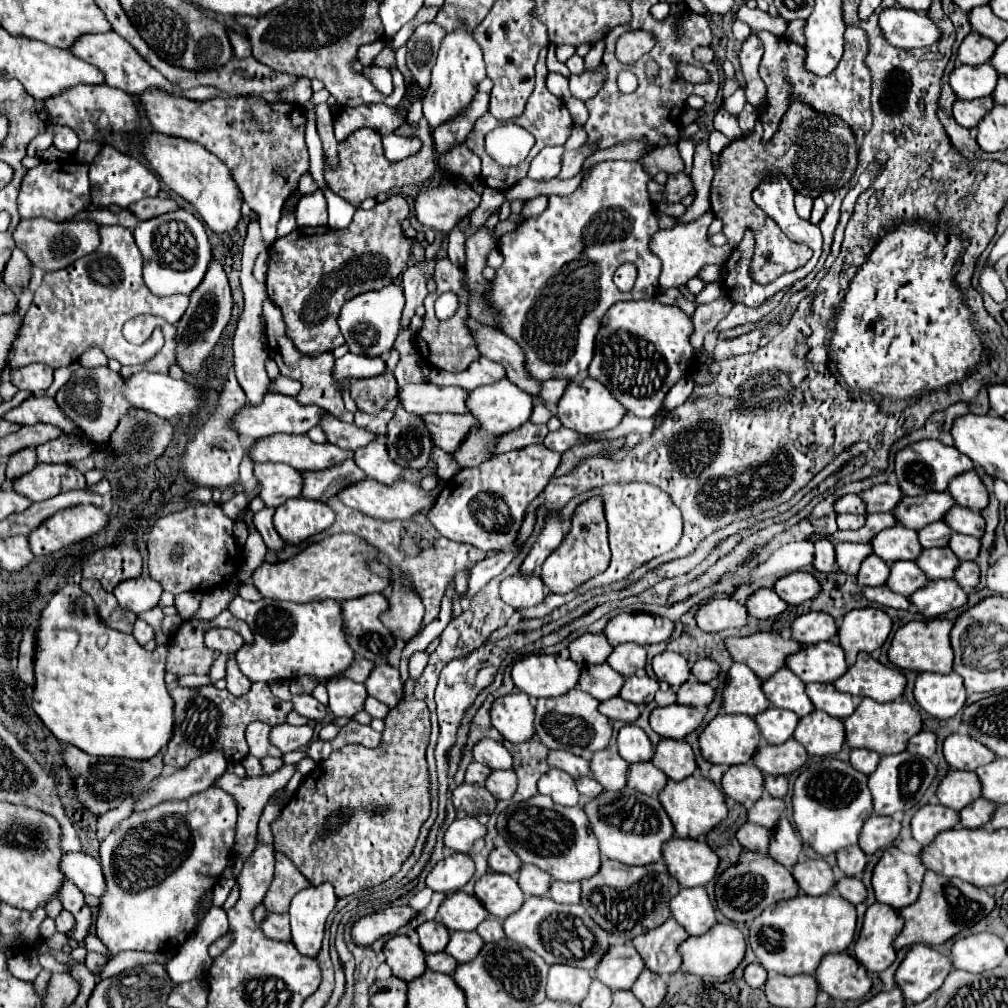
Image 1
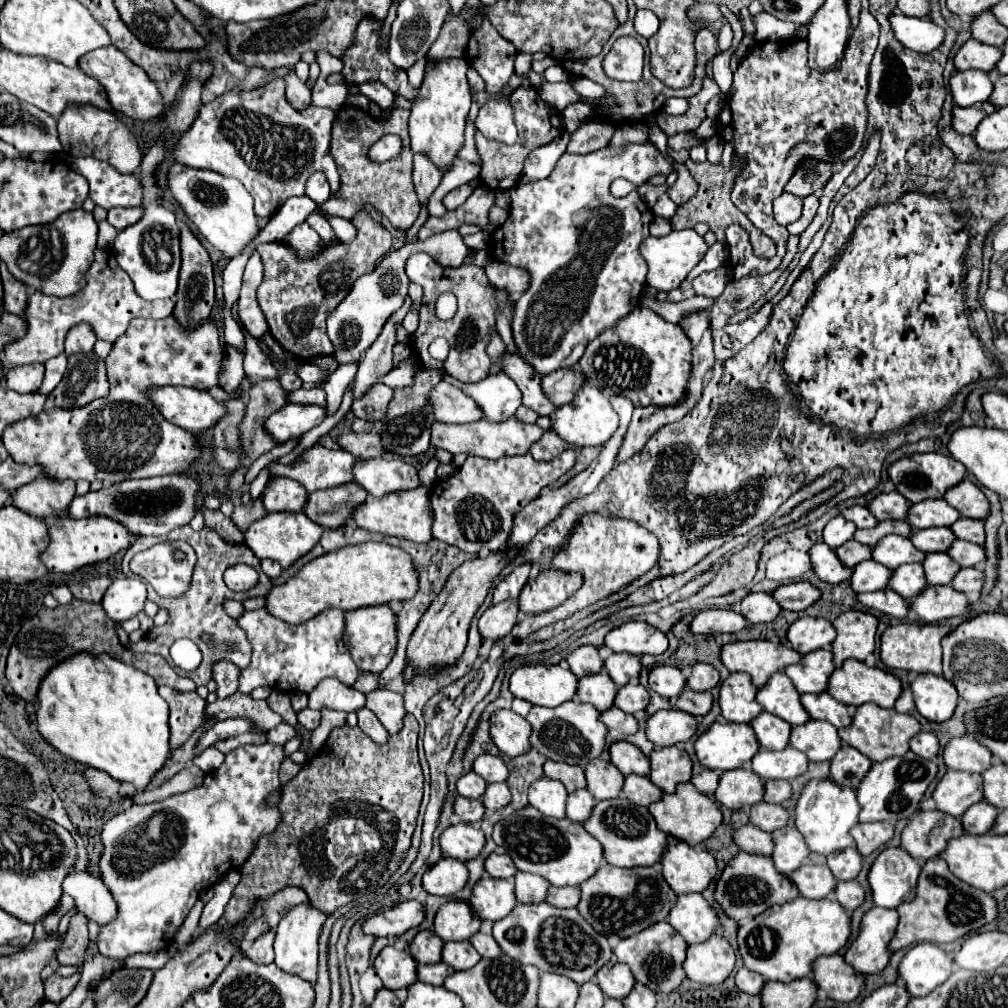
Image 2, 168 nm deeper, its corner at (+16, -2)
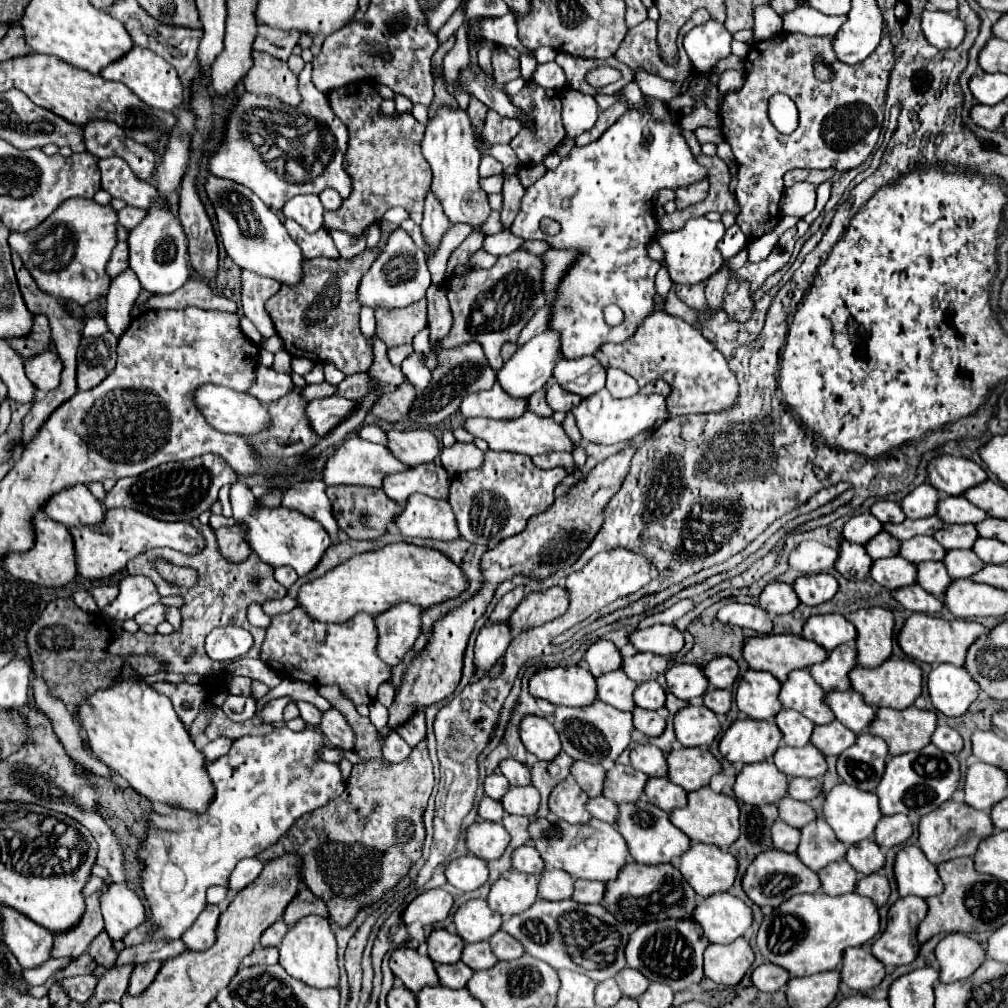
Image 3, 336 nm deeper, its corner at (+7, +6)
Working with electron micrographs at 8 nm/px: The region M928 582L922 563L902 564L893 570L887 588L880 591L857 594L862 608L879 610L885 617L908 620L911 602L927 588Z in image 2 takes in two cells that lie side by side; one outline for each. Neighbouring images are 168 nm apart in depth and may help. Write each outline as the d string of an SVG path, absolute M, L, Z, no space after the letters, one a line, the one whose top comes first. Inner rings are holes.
M922 563L902 564L893 570L888 587L904 597L908 603L913 602L916 596L927 588L928 582Z
M890 587L883 588L880 591L860 593L857 594L859 603L862 608L871 608L876 611L879 610L885 617L893 617L898 620L908 620L911 616L911 603L904 600L903 596L900 596L895 590L891 590Z

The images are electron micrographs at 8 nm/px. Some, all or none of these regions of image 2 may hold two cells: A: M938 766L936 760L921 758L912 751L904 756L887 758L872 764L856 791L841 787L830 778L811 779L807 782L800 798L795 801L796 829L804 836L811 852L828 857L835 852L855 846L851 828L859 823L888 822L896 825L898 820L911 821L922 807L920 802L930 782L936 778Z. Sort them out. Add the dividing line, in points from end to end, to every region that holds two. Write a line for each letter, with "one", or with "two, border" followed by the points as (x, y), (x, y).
A: two, border (855, 791), (856, 799), (860, 806), (859, 822)

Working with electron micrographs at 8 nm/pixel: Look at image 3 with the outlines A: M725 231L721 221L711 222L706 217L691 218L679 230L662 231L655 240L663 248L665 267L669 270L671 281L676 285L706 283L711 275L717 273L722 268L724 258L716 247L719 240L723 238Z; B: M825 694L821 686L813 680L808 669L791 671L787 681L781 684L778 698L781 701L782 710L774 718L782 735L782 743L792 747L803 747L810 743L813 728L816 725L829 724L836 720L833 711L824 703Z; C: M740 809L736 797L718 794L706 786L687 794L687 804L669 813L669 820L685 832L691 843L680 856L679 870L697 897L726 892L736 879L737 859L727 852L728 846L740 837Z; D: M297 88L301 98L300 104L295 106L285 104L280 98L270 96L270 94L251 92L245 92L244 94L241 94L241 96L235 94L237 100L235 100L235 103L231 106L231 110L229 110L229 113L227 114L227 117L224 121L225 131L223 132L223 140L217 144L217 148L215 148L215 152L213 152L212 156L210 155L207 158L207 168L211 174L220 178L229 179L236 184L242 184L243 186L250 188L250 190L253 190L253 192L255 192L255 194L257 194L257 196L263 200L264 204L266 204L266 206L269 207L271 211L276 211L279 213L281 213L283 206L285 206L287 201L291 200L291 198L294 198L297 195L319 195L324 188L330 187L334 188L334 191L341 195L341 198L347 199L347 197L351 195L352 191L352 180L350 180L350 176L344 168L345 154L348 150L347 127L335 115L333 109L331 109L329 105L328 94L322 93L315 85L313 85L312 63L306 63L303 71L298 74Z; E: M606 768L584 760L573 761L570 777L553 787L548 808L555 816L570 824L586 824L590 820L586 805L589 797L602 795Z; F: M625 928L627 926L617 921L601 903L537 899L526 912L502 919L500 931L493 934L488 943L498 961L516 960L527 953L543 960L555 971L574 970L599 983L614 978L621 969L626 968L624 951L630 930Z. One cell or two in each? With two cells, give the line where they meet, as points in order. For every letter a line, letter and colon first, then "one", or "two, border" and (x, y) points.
A: one
B: two, border (782, 708), (795, 709), (816, 724)
C: two, border (691, 843), (697, 841), (707, 842), (725, 849)
D: one
E: two, border (570, 777), (580, 787), (590, 796)
F: two, border (501, 929), (512, 935), (525, 952)

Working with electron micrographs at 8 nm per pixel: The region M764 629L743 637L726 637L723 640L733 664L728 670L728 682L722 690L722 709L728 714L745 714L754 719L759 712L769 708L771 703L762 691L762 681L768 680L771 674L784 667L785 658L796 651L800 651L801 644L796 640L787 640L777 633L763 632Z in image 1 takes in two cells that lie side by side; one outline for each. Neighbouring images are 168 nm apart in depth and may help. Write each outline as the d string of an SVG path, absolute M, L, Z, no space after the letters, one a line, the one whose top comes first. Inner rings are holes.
M764 629L743 637L726 637L723 640L732 661L746 664L761 681L784 667L785 658L800 651L801 644L796 640L787 640L777 633L763 632Z
M735 662L729 667L728 682L722 690L722 709L728 714L745 714L754 719L771 703L762 691L762 681L744 663Z

